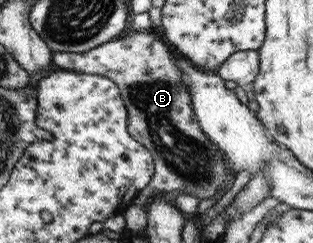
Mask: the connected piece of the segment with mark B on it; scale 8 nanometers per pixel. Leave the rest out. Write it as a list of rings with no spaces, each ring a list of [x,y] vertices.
[[[140,31],[117,37],[83,53],[52,52],[50,60],[53,68],[108,77],[117,86],[125,104],[128,134],[149,151],[154,164],[149,183],[132,199],[131,206],[145,205],[151,196],[167,191],[182,191],[205,200],[211,199],[218,189],[230,188],[234,175],[229,170],[226,155],[201,131],[191,107],[190,93],[182,80],[182,71],[177,67],[174,52],[165,42],[155,39],[149,31]]]

